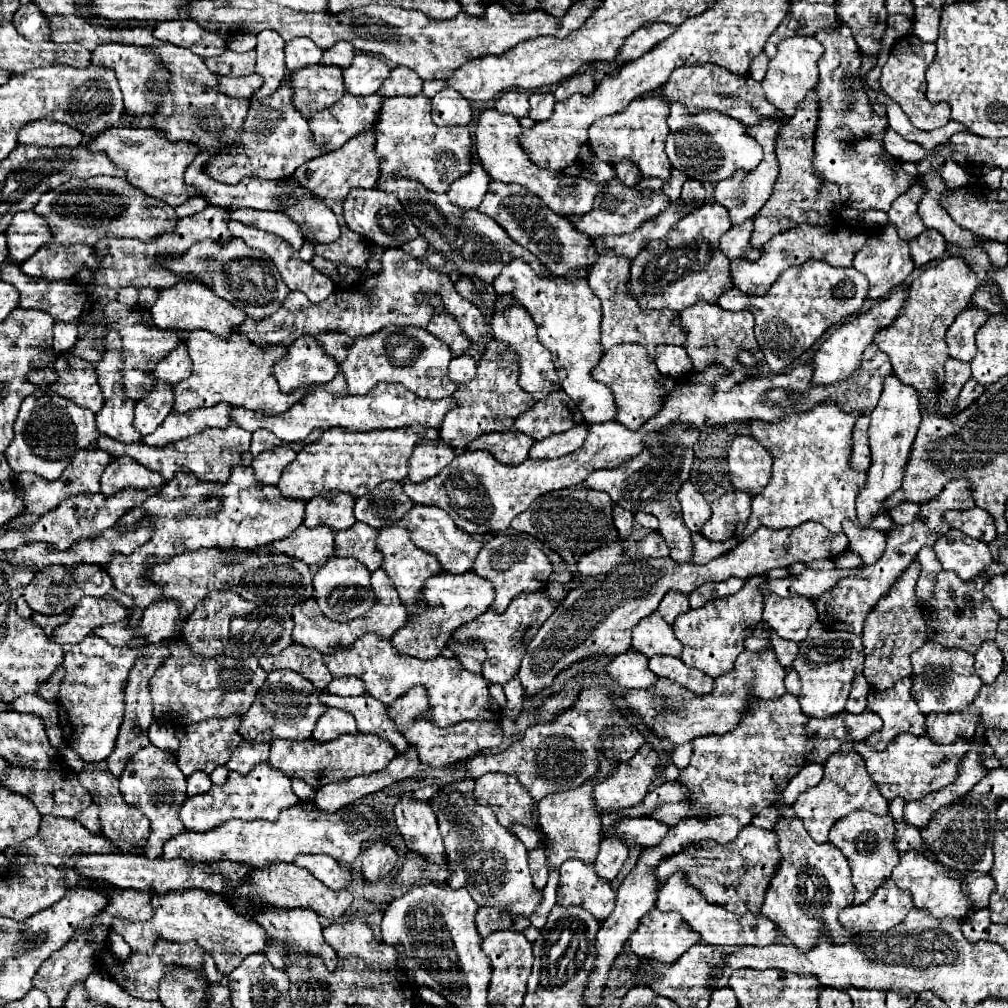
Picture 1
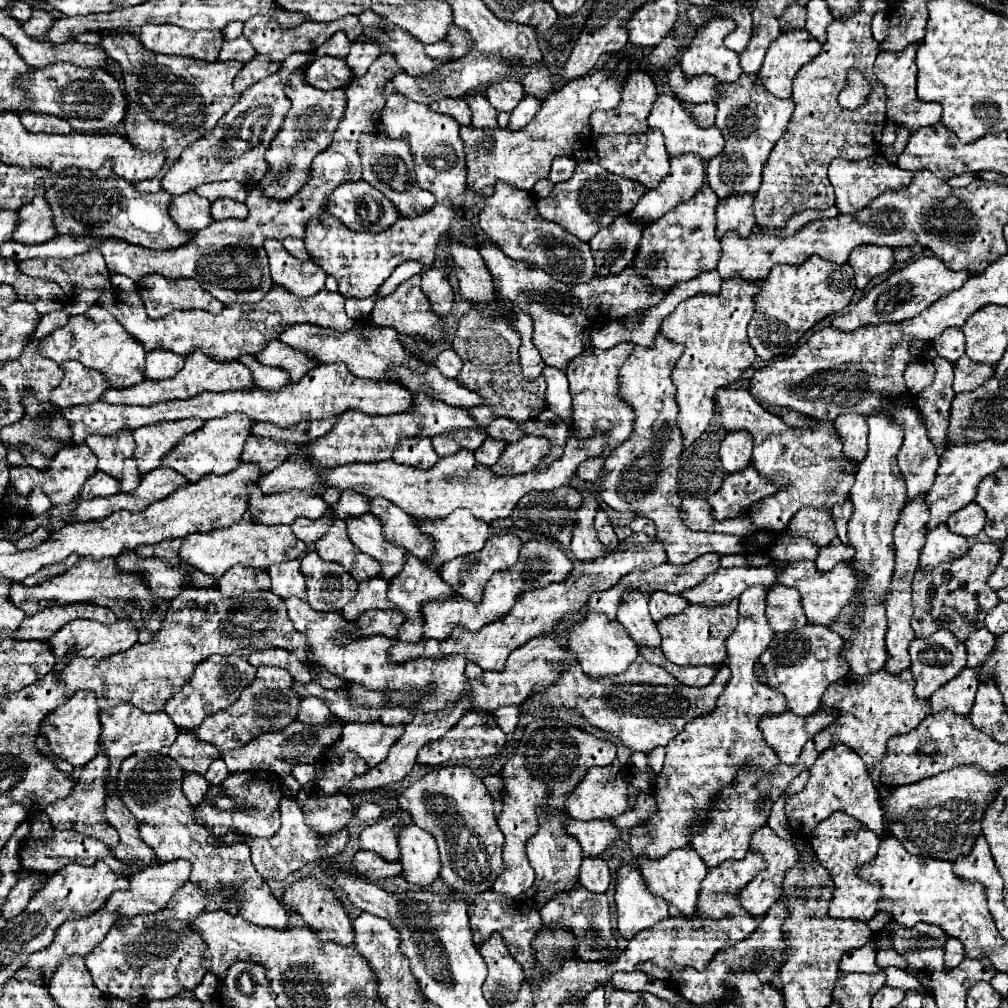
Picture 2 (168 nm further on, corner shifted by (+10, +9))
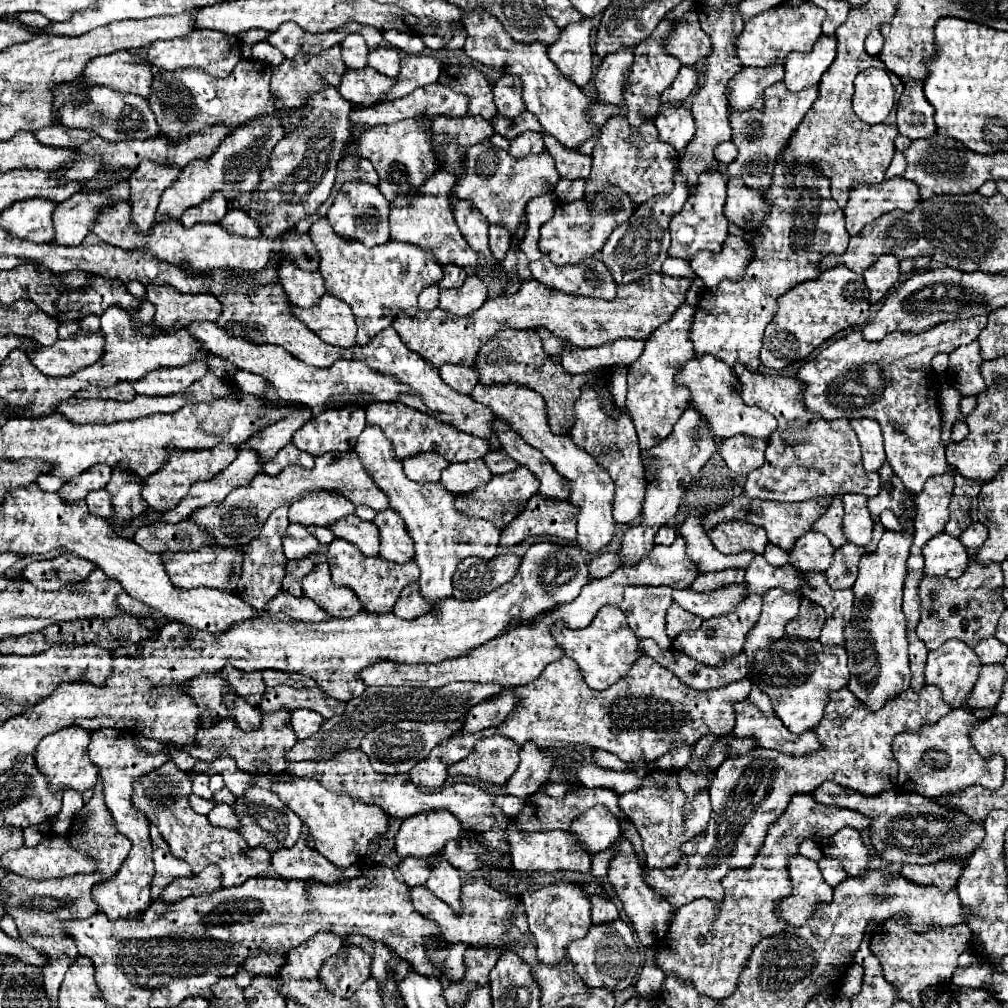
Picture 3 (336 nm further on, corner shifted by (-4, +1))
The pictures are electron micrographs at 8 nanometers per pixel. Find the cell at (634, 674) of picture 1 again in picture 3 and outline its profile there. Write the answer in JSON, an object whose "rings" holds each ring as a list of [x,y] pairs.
{"rings":[[[603,606],[595,620],[583,630],[569,630],[563,624],[557,624],[553,628],[553,638],[565,650],[565,656],[573,658],[579,664],[587,686],[595,690],[605,690],[607,686],[615,684],[619,678],[623,678],[623,674],[627,674],[629,666],[637,658],[645,656],[645,652],[639,650],[639,638],[627,626],[627,618],[619,606]]]}

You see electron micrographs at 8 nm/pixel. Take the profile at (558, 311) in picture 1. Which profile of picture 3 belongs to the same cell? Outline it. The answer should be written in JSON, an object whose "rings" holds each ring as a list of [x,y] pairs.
{"rings":[[[489,226],[489,250],[495,256],[495,260],[503,260],[509,252],[509,244],[507,244],[507,236],[511,236],[507,230],[503,230],[501,226]]]}

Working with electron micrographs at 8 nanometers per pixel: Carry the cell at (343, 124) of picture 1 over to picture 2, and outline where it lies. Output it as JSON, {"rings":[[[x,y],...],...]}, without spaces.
{"rings":[[[297,68],[289,76],[285,96],[291,100],[291,108],[285,114],[281,130],[269,144],[269,150],[265,152],[269,174],[265,174],[265,178],[261,178],[261,182],[257,184],[263,190],[263,194],[273,200],[293,198],[293,194],[297,194],[297,190],[305,186],[313,158],[329,148],[337,122],[343,118],[345,112],[345,90],[325,92],[309,86],[305,80],[301,80],[301,68]]]}

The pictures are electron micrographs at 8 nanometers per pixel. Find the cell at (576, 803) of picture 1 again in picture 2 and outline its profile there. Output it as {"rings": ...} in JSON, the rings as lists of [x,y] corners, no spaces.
{"rings":[[[543,810],[539,832],[527,842],[527,858],[535,870],[535,882],[533,882],[531,890],[521,896],[521,900],[525,904],[533,906],[535,910],[539,910],[545,902],[549,902],[549,898],[553,898],[553,894],[573,890],[573,886],[577,884],[579,866],[581,866],[583,856],[581,856],[579,842],[565,834],[565,826],[563,826],[565,818],[567,818],[565,810],[553,810],[553,812]]]}

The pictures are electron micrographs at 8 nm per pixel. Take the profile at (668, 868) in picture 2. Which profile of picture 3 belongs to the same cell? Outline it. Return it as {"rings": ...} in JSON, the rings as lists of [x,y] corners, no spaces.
{"rings":[[[651,770],[645,778],[639,790],[625,792],[619,796],[619,806],[623,812],[631,818],[635,828],[639,830],[639,836],[643,840],[643,852],[645,852],[645,866],[647,868],[669,868],[675,866],[681,858],[681,844],[691,840],[693,836],[701,834],[707,828],[709,814],[711,814],[711,802],[707,794],[699,794],[691,806],[691,814],[683,816],[683,796],[679,790],[675,790],[675,774],[671,770]]]}

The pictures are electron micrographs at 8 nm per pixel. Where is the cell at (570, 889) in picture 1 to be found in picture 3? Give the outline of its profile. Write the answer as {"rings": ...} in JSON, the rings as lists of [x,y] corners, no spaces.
{"rings":[[[613,920],[603,924],[591,924],[589,932],[575,942],[567,944],[567,954],[575,962],[579,976],[587,986],[623,990],[633,984],[637,972],[641,970],[641,954],[637,950],[631,928],[625,920]]]}

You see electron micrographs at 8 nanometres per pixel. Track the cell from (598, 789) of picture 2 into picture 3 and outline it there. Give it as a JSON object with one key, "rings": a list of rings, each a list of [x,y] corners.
{"rings":[[[593,806],[591,810],[575,818],[569,832],[579,836],[587,850],[597,854],[609,848],[617,838],[621,838],[621,820],[617,820],[607,808]]]}

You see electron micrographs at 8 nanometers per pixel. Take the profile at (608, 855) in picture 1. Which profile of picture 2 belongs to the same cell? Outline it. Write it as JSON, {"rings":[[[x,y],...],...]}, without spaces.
{"rings":[[[601,856],[585,858],[581,864],[579,884],[589,892],[607,892],[607,888],[609,888],[607,862]]]}

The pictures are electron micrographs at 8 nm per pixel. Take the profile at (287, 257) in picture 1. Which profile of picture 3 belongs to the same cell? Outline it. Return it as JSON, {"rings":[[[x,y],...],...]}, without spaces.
{"rings":[[[283,258],[279,268],[279,282],[291,304],[301,308],[311,308],[319,302],[319,298],[327,292],[325,280],[319,270],[299,270],[293,260]]]}

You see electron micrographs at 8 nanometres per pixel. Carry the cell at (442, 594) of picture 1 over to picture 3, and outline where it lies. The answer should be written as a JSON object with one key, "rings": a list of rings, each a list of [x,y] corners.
{"rings":[[[413,582],[413,584],[409,584],[407,588],[403,588],[401,596],[399,596],[397,602],[395,602],[393,614],[399,616],[399,618],[417,618],[419,614],[425,614],[425,612],[431,610],[431,608],[433,608],[433,604],[427,602],[427,600],[421,596],[419,582]]]}

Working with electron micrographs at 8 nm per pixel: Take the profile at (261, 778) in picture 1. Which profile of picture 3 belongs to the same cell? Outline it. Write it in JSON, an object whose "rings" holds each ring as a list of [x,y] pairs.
{"rings":[[[251,786],[241,798],[233,802],[233,810],[241,822],[239,834],[245,838],[247,846],[251,848],[261,846],[269,852],[275,852],[281,848],[291,848],[301,836],[301,826],[303,826],[301,818],[287,804],[283,804],[281,798],[271,790]]]}

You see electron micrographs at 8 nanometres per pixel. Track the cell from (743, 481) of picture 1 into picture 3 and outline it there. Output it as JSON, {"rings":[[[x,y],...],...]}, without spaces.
{"rings":[[[733,436],[733,438],[725,438],[721,442],[719,454],[733,472],[745,476],[765,462],[765,458],[763,458],[765,448],[767,448],[767,440],[763,440],[763,438]]]}

